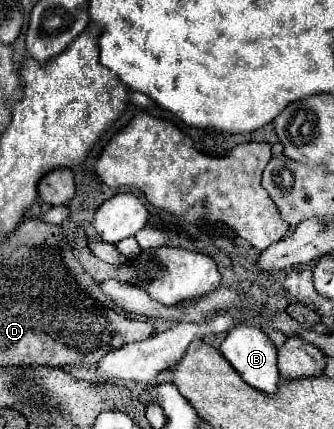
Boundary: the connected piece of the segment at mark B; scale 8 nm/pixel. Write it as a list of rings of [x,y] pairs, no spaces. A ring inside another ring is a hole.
[[[237,322],[227,330],[227,336],[223,338],[219,352],[227,358],[227,362],[241,374],[241,378],[251,384],[253,388],[261,392],[275,392],[279,382],[279,370],[277,370],[277,348],[269,340],[269,336],[247,322]]]

